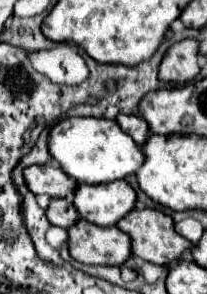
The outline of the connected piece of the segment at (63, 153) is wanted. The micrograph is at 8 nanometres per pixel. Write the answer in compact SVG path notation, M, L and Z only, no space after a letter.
M65 118L53 126L49 136L49 152L61 170L79 184L101 184L127 178L145 162L141 146L125 134L115 120L107 118Z

